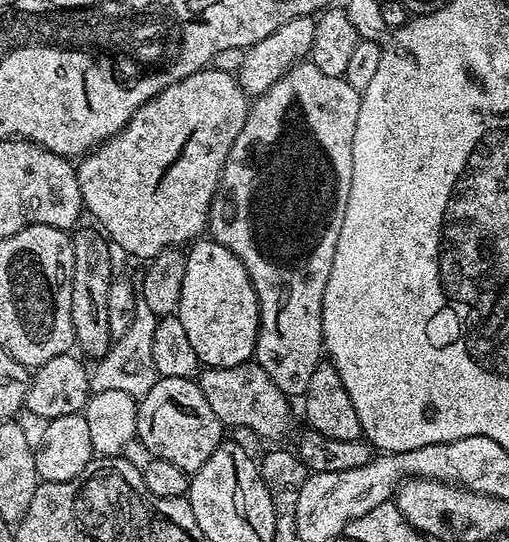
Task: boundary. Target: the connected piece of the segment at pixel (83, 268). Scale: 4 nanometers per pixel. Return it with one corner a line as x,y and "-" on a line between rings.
98,229
78,230
74,231
71,240
73,244
71,315
73,316
75,346
84,359
98,360
107,355
113,341
109,332
108,311
109,284
113,281
113,273
111,274
111,250
113,251
113,246

